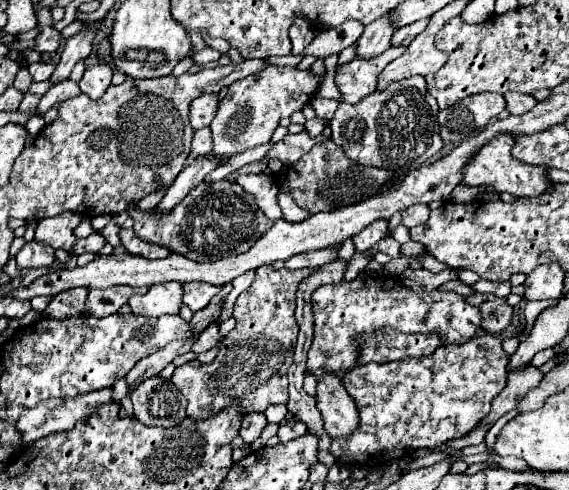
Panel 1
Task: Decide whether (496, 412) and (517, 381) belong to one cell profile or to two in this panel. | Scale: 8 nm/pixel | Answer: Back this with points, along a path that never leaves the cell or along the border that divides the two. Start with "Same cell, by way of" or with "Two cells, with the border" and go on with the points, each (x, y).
Same cell, by way of (511, 399)

